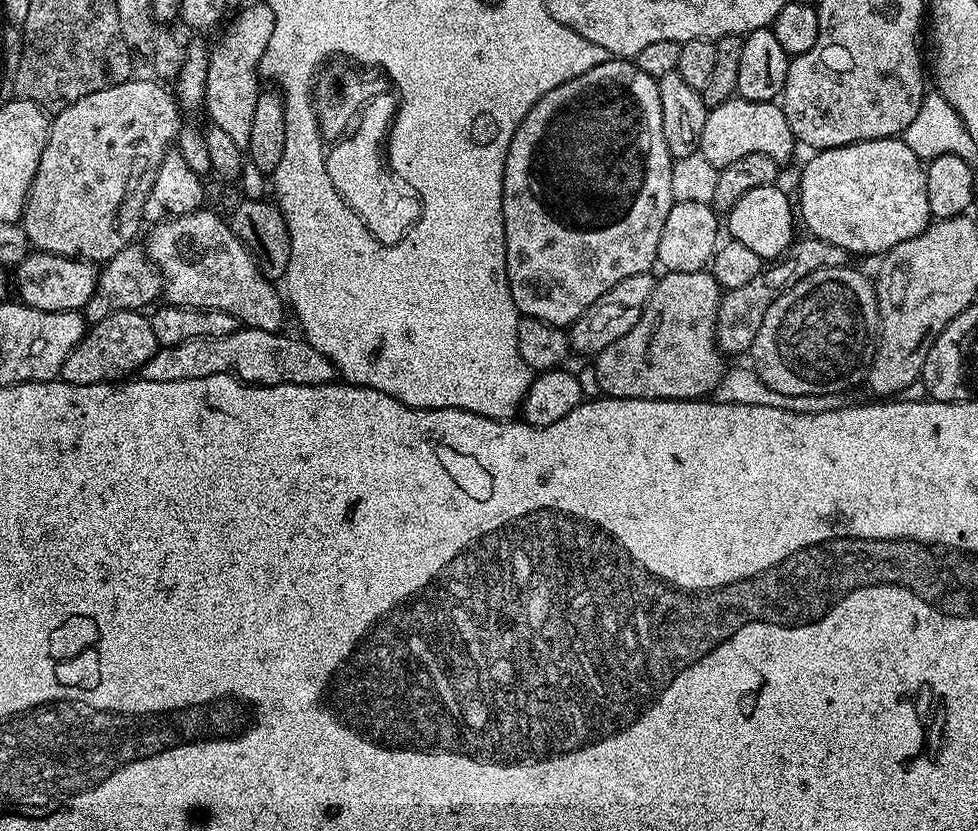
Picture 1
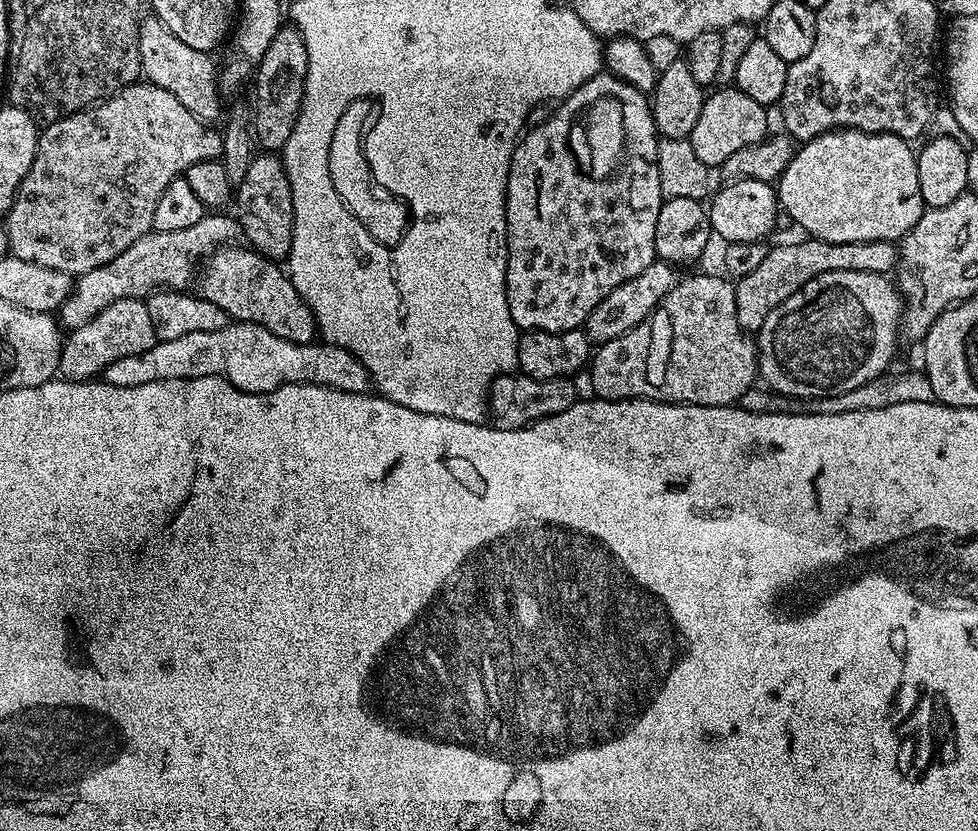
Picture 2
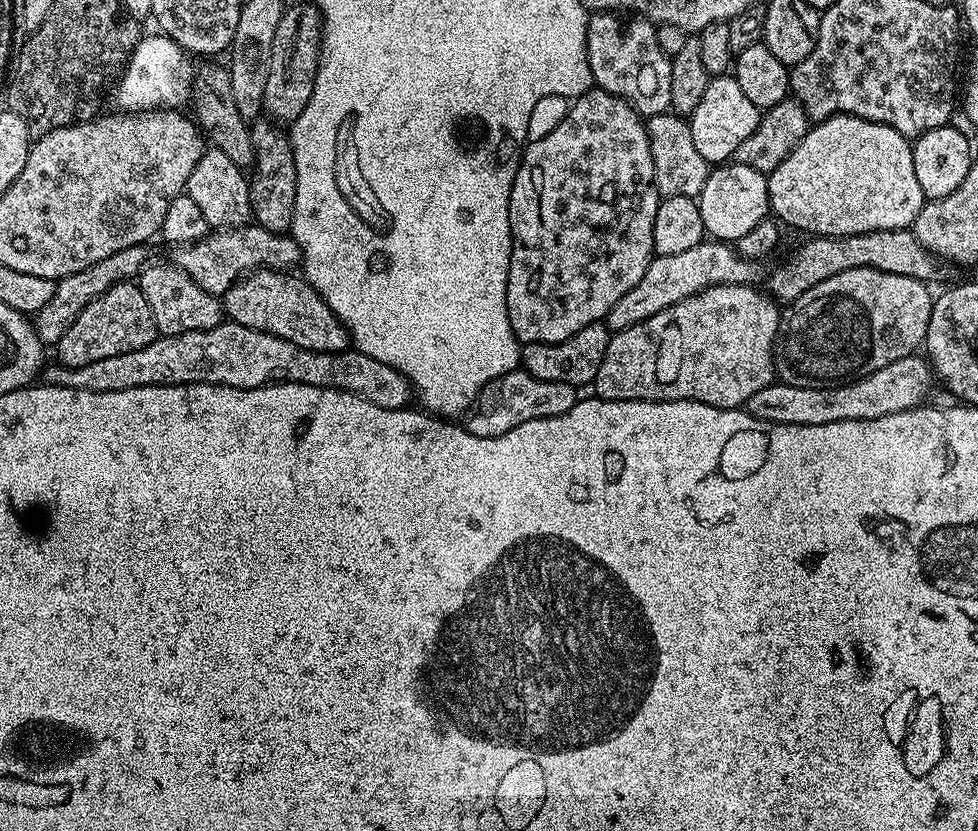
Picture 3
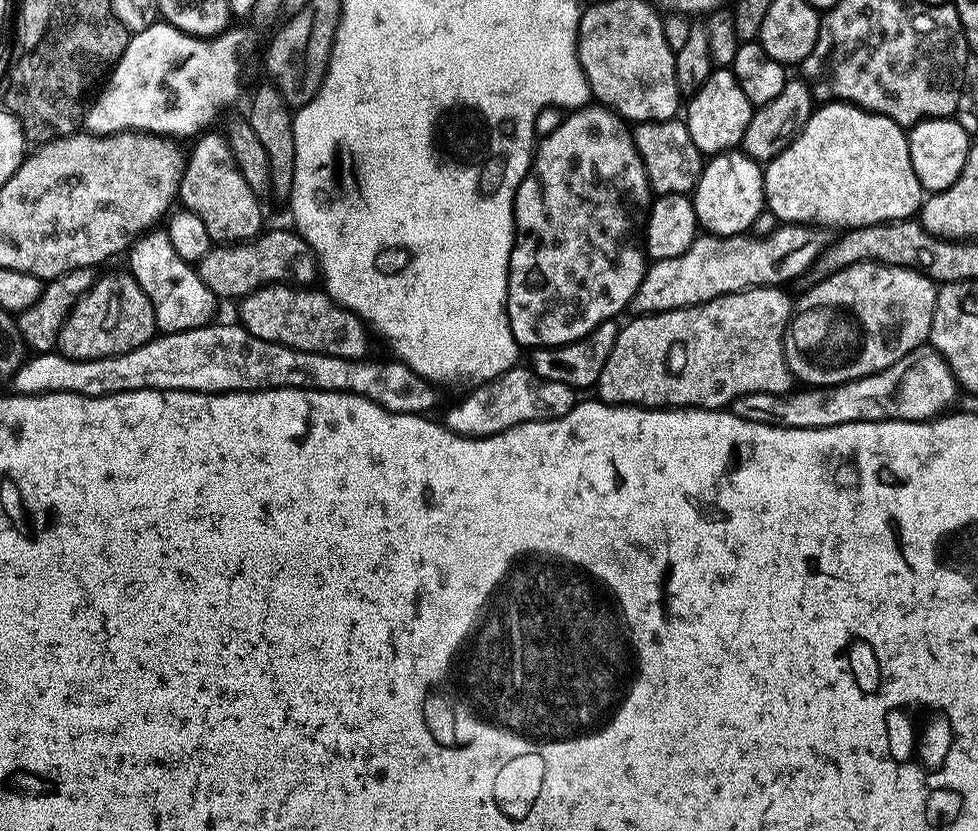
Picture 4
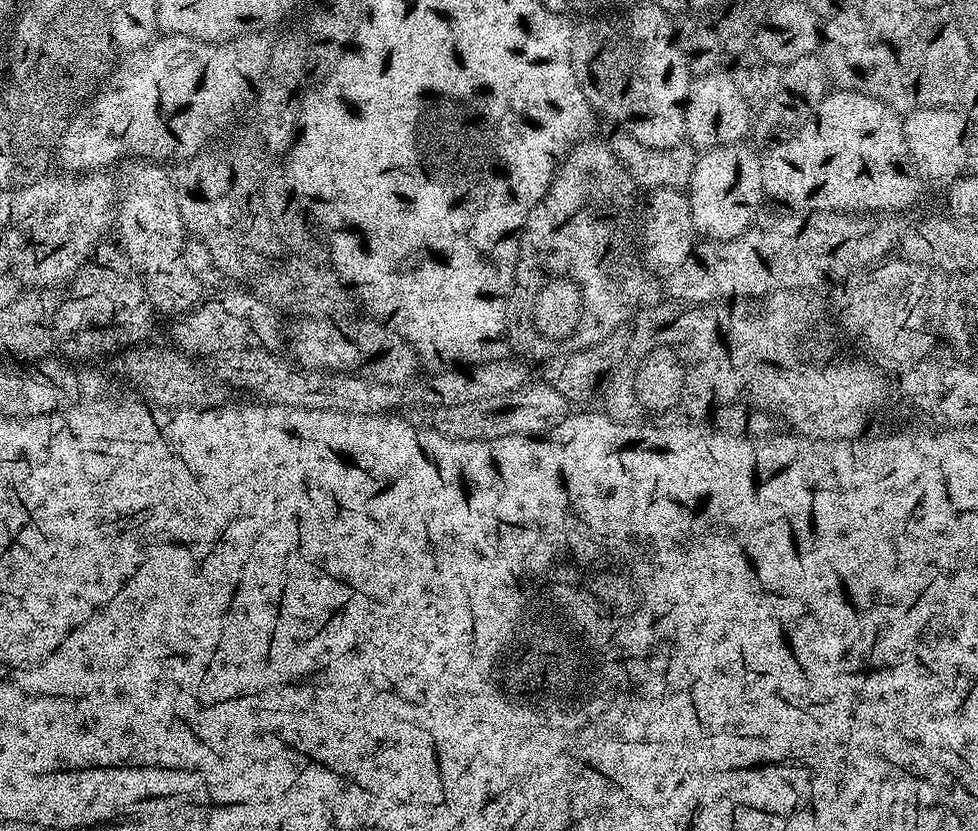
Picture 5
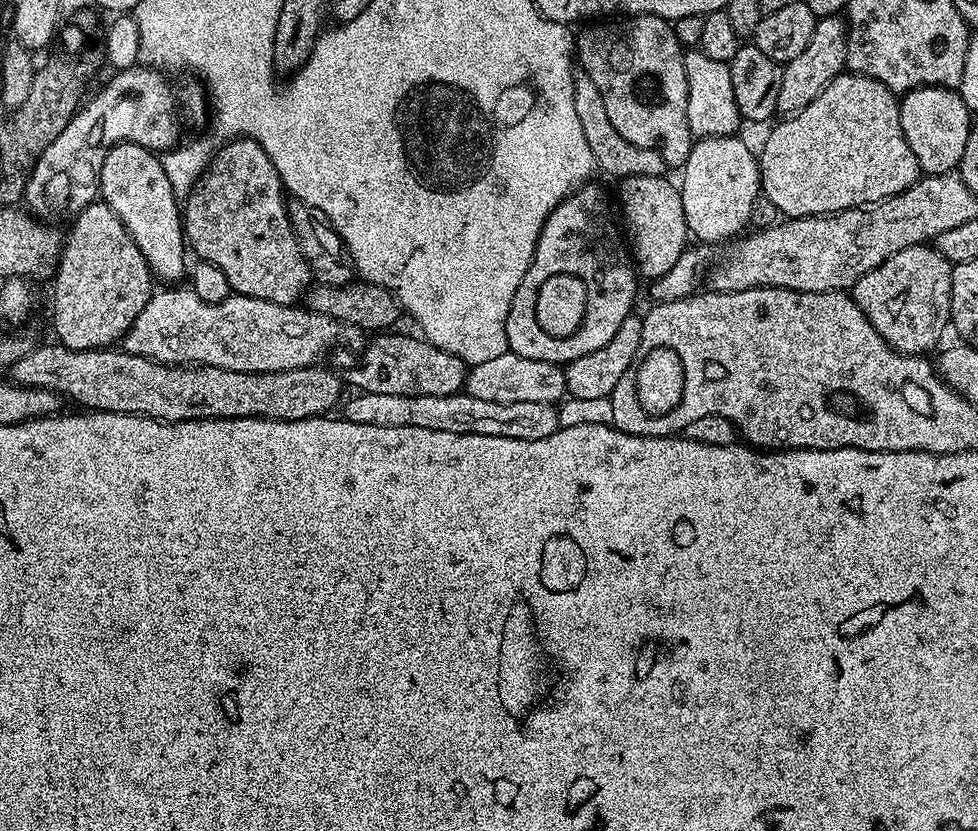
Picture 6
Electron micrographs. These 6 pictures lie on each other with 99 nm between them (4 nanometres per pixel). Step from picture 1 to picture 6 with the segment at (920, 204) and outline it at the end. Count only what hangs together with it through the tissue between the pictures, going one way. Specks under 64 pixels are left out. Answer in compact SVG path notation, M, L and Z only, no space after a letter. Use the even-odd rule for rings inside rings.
M857 72L835 76L810 106L779 122L781 124L765 138L758 159L762 194L770 198L785 217L827 216L829 212L879 204L906 190L922 175L918 158L914 158L914 150L910 150L902 134L897 93L869 76L859 76Z

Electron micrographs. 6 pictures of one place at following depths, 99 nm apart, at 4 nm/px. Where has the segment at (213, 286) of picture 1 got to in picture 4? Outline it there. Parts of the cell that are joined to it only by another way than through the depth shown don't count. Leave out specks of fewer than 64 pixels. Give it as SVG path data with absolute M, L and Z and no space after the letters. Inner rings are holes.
M268 284L239 301L239 323L254 338L281 344L303 352L330 354L338 358L363 360L369 355L369 325L348 309L337 304L323 290L305 290L300 286Z

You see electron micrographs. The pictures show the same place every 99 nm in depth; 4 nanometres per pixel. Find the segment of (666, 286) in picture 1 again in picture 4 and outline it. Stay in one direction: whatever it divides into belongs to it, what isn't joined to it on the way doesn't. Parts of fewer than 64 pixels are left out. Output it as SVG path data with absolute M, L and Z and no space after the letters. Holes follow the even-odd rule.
M773 286L771 288L748 288L745 292L735 292L714 298L705 304L695 304L689 308L679 308L669 312L653 312L651 314L640 314L627 325L621 327L618 334L618 342L614 342L614 350L610 350L610 358L606 358L606 366L602 366L600 381L595 384L594 392L605 404L630 404L637 408L714 408L723 409L731 405L733 400L746 394L778 394L779 396L791 393L794 388L794 377L784 353L784 332L792 320L794 311L793 297L788 297L783 287Z

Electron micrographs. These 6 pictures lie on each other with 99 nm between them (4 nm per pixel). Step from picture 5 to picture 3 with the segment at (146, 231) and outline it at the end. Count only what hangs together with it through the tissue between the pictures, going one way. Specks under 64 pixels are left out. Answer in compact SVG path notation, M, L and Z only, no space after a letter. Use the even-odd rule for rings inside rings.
M149 263L141 270L138 283L142 290L142 298L146 298L150 306L150 314L154 314L156 330L162 336L177 336L198 330L210 330L225 323L226 313L221 297L210 294L190 278L176 263Z

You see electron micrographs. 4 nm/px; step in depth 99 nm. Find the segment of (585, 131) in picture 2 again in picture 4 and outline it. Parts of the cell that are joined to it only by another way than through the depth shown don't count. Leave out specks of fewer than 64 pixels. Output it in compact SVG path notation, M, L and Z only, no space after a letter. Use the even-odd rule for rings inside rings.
M585 106L567 113L568 116L548 137L537 143L534 153L534 174L529 174L516 191L514 218L516 235L512 237L510 266L508 267L508 321L517 344L524 350L562 346L588 336L602 322L616 320L623 308L631 305L634 294L644 277L646 249L642 243L642 225L650 207L648 175L642 166L642 158L636 152L629 125L615 112L603 106Z

